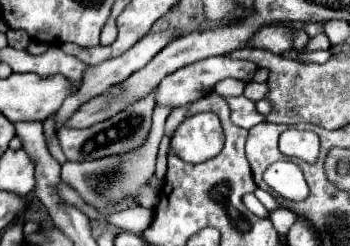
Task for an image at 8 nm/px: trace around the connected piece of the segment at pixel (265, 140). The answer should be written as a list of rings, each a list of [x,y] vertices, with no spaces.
[[[262,122],[262,124],[256,124],[254,128],[250,128],[248,142],[246,142],[246,158],[250,162],[256,186],[260,186],[264,190],[268,190],[266,182],[262,180],[264,170],[278,160],[286,160],[286,156],[282,156],[278,150],[278,136],[284,130],[286,130],[286,126],[268,124],[268,122]]]

